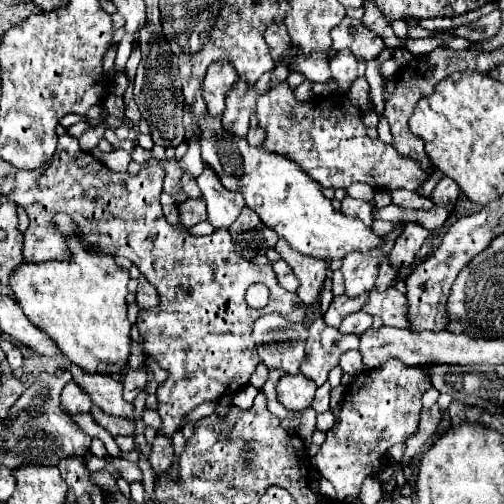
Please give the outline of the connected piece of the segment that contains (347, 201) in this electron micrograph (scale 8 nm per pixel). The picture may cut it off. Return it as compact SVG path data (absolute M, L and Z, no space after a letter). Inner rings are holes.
M346 195L342 201L342 213L358 217L360 221L364 221L364 225L372 225L372 205L366 201L352 199L350 195Z

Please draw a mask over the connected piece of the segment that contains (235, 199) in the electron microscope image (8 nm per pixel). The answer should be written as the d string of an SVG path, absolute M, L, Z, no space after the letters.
M208 167L196 179L196 183L198 183L202 197L206 201L206 207L208 207L208 221L216 229L230 227L238 219L238 215L244 207L244 199L238 193L224 189L220 185L220 181L216 181L216 173L212 173L212 169L208 169Z

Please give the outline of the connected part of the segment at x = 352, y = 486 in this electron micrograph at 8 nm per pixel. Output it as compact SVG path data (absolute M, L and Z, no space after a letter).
M386 361L384 365L370 369L370 375L354 379L344 395L340 421L326 435L318 455L312 459L324 479L328 479L338 495L338 501L346 497L358 497L362 481L370 475L378 475L386 467L386 453L396 443L406 443L418 427L418 415L422 409L422 395L428 385L428 375L420 367L406 367L400 361Z

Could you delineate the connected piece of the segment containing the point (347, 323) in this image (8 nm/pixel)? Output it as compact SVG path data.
M360 311L360 313L352 313L352 315L348 315L348 317L340 323L338 331L340 331L342 335L348 335L348 333L362 335L362 333L364 333L366 329L370 329L370 327L372 327L372 315Z

